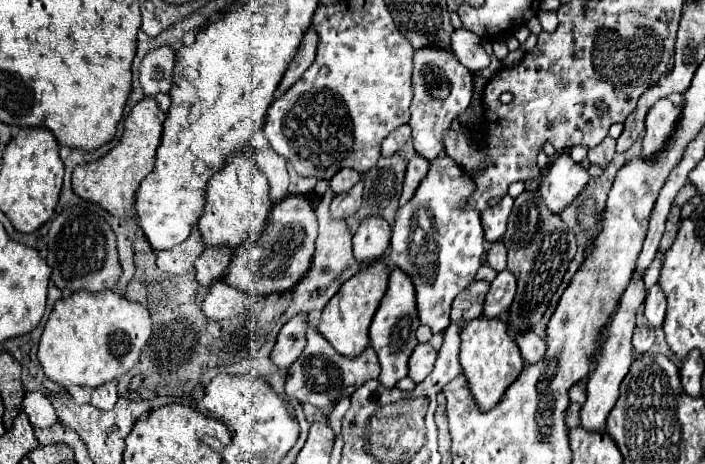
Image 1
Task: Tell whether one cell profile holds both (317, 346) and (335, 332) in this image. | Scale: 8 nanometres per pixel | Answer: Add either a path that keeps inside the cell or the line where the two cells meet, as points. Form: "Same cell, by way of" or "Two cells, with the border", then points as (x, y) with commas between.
Two cells, with the border (317, 328), (318, 332), (336, 349), (336, 352), (349, 359), (361, 356), (370, 345)

